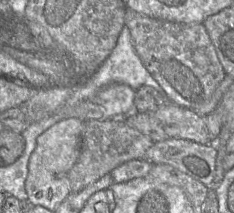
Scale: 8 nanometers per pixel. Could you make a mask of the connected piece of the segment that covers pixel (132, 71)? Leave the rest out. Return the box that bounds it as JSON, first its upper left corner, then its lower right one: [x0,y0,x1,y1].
[90,25,164,94]

